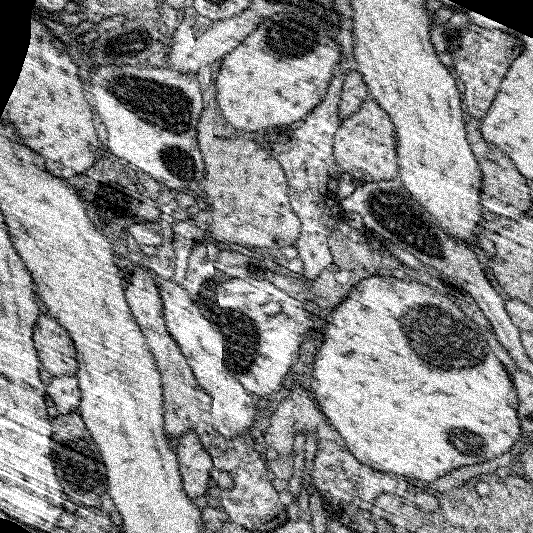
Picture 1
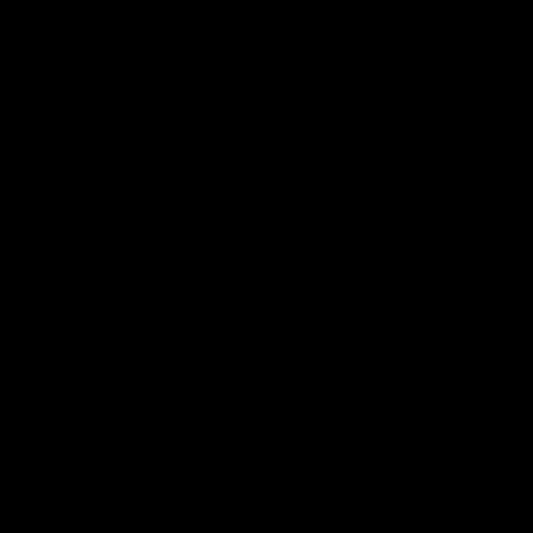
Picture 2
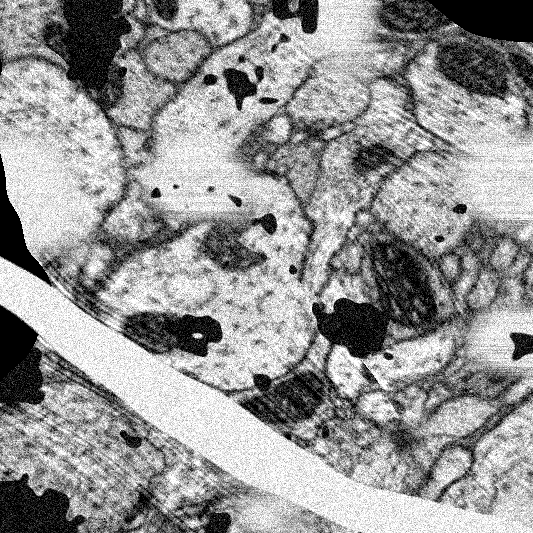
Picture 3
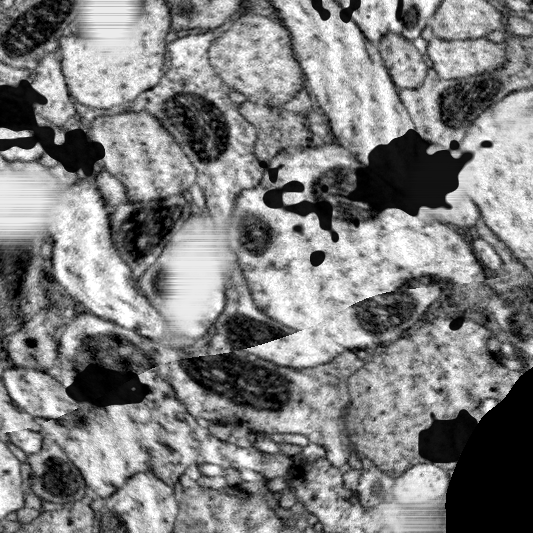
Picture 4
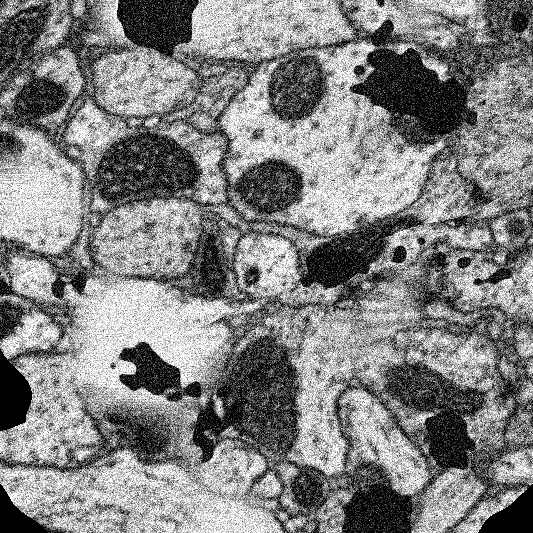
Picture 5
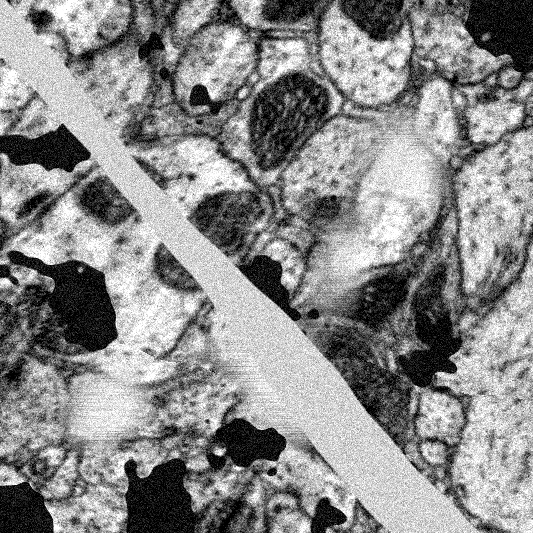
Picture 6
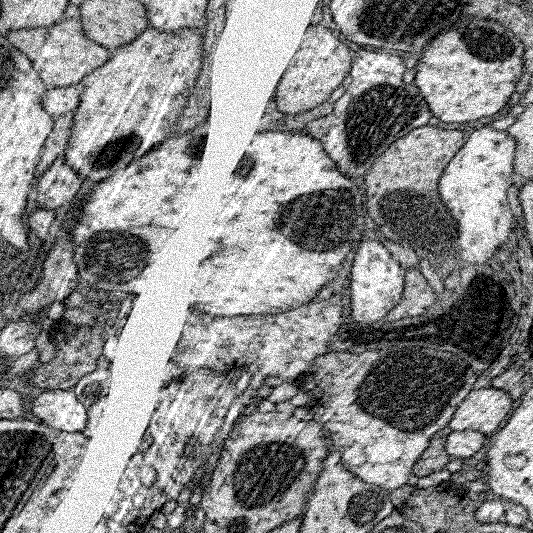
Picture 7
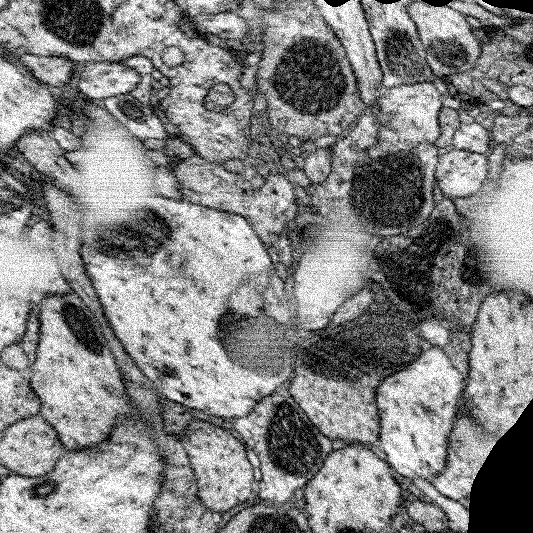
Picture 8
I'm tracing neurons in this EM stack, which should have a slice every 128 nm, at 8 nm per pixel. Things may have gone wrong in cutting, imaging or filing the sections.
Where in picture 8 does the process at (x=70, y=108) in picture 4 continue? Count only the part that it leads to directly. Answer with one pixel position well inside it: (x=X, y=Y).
(x=471, y=448)

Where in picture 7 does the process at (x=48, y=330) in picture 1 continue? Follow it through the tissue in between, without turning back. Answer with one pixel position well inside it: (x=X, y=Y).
(x=482, y=410)

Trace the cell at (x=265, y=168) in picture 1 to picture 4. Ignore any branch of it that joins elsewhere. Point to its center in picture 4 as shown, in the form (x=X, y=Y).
(x=136, y=152)

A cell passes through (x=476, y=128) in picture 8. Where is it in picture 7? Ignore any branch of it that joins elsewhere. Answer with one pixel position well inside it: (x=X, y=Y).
(x=465, y=444)

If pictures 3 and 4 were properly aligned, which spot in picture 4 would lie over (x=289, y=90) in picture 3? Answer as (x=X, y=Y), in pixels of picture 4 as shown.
(x=302, y=58)

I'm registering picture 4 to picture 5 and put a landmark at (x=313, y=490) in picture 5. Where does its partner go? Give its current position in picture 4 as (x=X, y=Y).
(x=62, y=485)

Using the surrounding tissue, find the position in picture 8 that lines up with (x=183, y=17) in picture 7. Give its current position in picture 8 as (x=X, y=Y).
(x=103, y=478)

